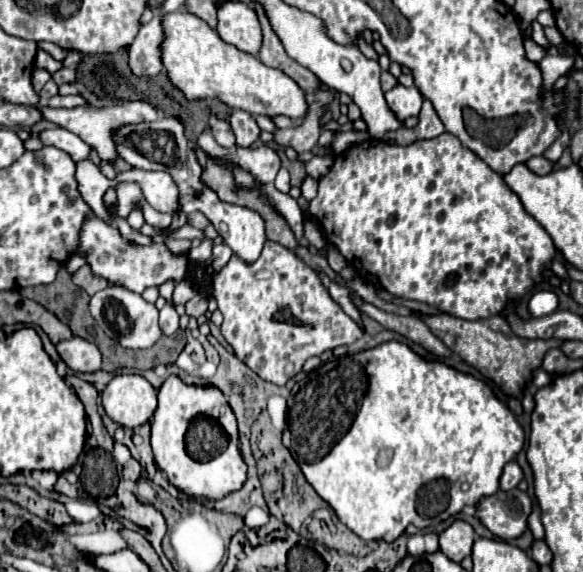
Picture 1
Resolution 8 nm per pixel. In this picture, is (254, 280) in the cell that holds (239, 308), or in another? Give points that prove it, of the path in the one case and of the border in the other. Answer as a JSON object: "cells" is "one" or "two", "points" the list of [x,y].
{"cells":"one","points":[[248,294]]}

